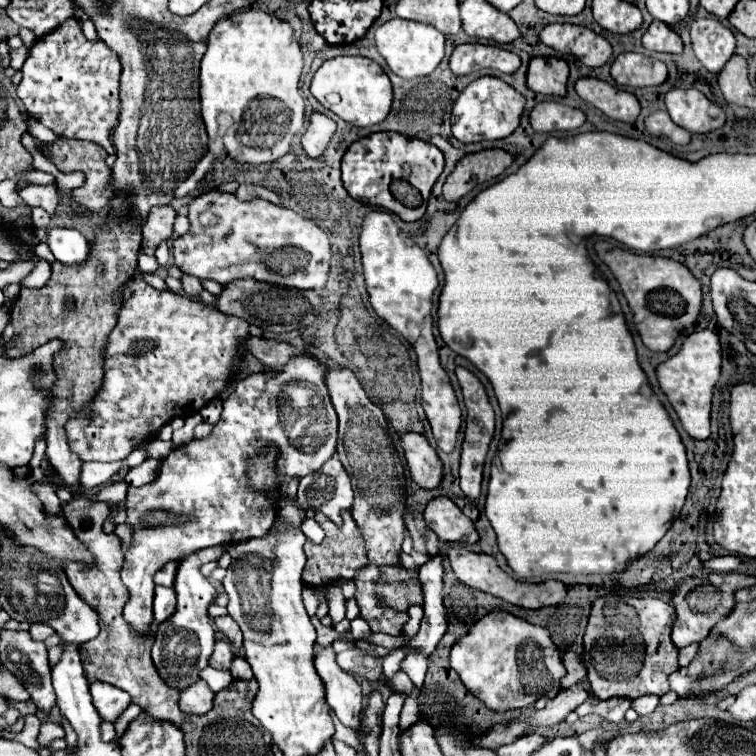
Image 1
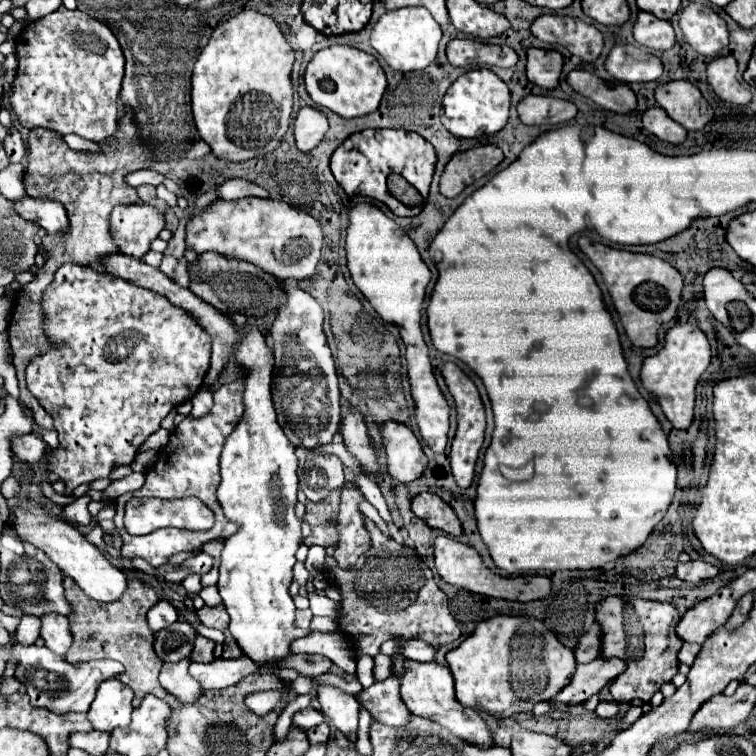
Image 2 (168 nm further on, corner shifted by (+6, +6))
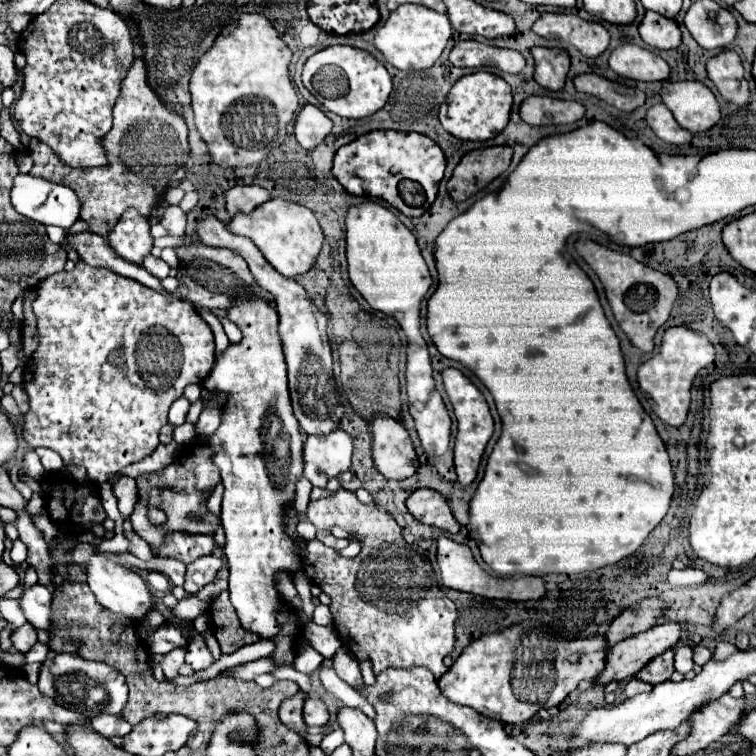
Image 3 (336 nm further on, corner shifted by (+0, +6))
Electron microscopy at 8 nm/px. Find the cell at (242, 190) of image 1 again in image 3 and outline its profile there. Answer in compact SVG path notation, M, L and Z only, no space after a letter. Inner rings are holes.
M235 186L227 192L227 212L229 216L237 216L239 212L249 214L259 204L267 202L271 196L261 186Z

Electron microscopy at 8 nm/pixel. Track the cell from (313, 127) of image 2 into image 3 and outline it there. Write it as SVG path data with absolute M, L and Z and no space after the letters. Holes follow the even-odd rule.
M305 104L295 118L295 138L305 148L311 150L325 140L331 132L331 120L317 106Z

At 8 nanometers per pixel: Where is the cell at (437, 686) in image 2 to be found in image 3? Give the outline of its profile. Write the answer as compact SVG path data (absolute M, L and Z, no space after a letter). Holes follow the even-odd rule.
M339 488L331 496L309 502L307 518L319 530L331 530L331 526L341 526L341 528L345 528L345 532L349 536L357 536L357 540L361 542L359 556L343 558L333 548L327 548L325 544L311 540L311 542L307 542L307 556L301 560L301 572L331 598L329 608L333 614L335 630L337 630L343 646L347 650L351 650L359 660L369 658L373 662L375 674L379 674L387 668L425 666L439 680L447 672L443 658L455 646L457 608L445 596L445 592L439 588L435 572L431 568L431 562L425 556L421 556L419 552L415 552L413 548L409 548L409 544L401 536L399 524L395 522L395 518L391 514L383 512L377 504L359 502L355 492L349 492L345 488Z

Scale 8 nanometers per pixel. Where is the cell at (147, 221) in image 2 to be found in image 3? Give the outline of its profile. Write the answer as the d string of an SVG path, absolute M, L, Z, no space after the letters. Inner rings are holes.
M131 208L107 234L107 244L123 260L139 264L143 262L143 256L153 248L153 236L149 230L149 220Z

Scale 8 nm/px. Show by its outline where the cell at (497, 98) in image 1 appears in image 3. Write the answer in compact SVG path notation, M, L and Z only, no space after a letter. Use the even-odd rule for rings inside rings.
M473 72L457 80L453 88L447 92L443 104L439 106L439 122L455 138L483 142L497 136L507 126L509 110L511 110L509 84L495 74Z

